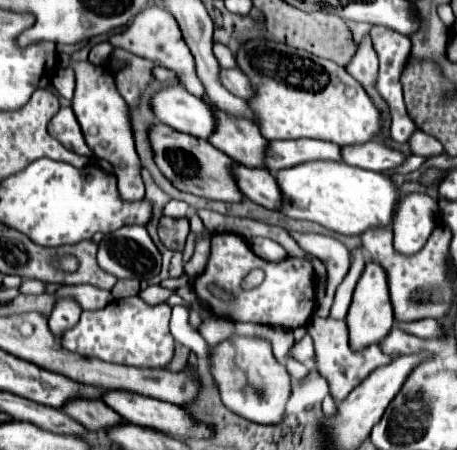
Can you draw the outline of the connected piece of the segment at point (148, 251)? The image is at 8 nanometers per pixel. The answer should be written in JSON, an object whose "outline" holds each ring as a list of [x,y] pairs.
{"outline":[[[126,225],[114,233],[104,235],[98,249],[98,265],[118,279],[152,279],[160,273],[160,263],[162,257],[144,225]]]}

